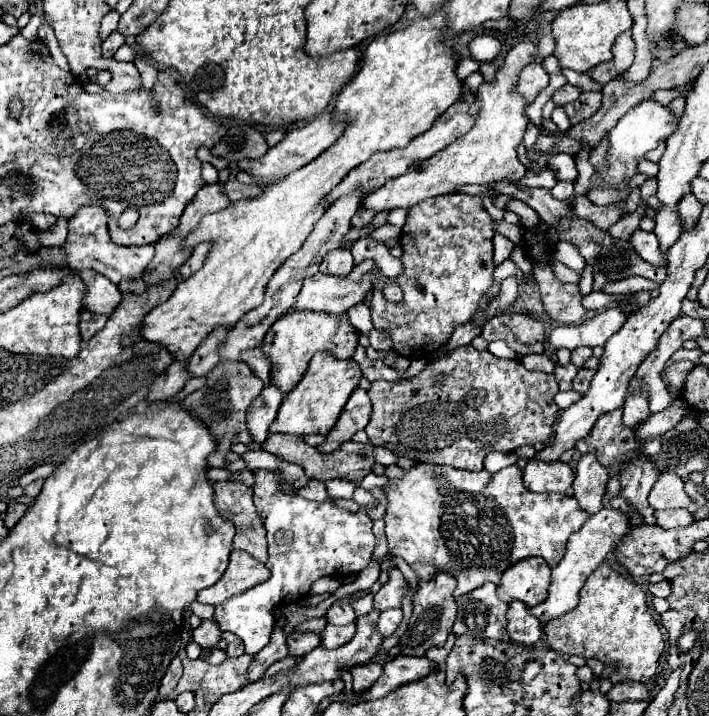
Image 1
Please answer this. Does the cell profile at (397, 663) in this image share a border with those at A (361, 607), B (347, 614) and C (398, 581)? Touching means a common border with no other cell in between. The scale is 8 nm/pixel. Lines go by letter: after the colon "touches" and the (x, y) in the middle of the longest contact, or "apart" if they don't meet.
A: apart
B: apart
C: apart

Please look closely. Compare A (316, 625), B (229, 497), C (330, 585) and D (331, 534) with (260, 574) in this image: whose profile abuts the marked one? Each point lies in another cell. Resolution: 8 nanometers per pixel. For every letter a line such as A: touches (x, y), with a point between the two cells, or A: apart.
A: apart
B: touches (250, 555)
C: apart
D: touches (249, 587)

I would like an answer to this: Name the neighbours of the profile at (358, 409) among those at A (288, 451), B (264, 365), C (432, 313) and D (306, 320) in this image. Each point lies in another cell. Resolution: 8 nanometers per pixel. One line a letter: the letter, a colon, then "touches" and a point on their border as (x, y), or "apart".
A: touches (334, 450)
B: apart
C: apart
D: apart

